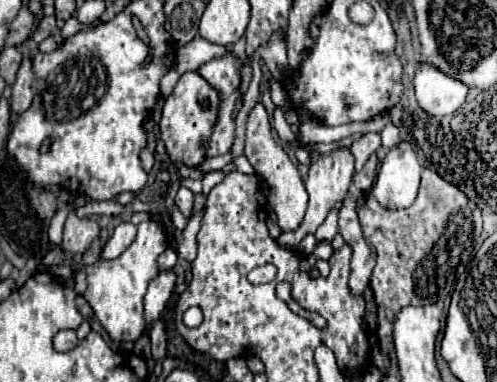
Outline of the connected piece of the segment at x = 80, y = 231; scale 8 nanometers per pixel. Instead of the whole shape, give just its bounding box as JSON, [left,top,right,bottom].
[62,211,100,255]

